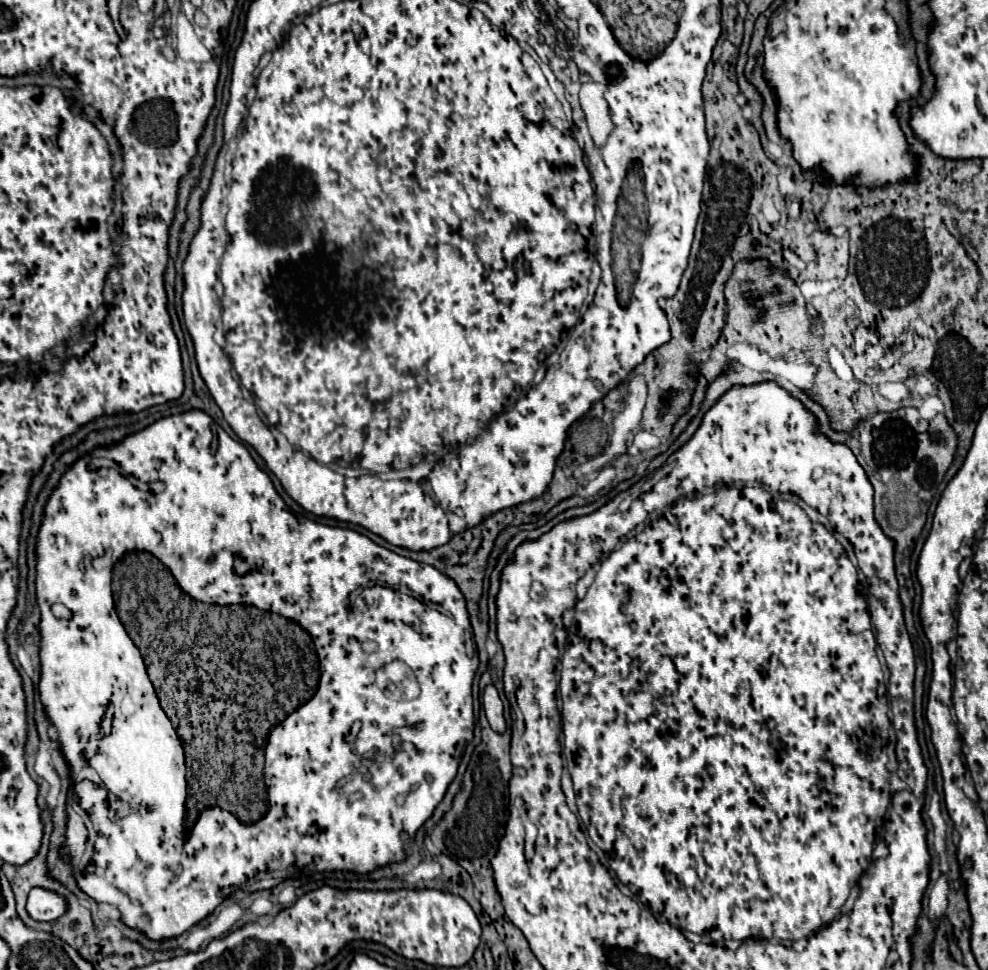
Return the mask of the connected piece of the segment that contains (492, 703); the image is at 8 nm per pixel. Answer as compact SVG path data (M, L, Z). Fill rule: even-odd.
M488 686L484 690L484 712L486 712L486 718L492 726L492 730L498 732L498 734L504 734L506 732L504 706L502 706L502 700L500 700L498 690L494 686Z

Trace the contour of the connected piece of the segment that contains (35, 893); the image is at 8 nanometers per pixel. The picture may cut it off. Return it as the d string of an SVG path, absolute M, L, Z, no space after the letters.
M34 888L30 892L30 896L28 896L26 912L30 914L32 920L54 922L66 912L66 902L54 892L48 892L48 890L42 890L42 888Z

